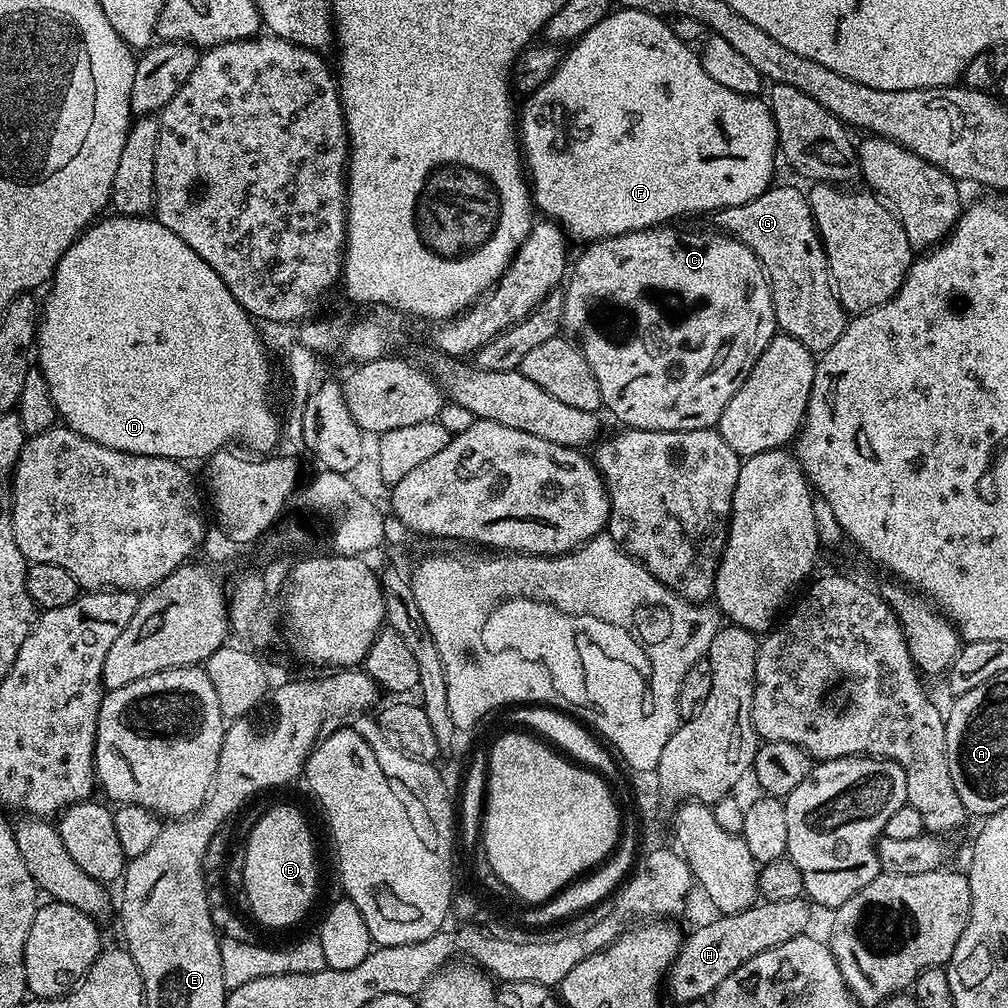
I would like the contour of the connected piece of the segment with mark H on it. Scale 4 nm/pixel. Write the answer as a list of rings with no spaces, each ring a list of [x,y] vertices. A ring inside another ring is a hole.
[[[789,898],[786,902],[764,900],[741,912],[717,915],[717,920],[712,920],[683,937],[678,954],[668,968],[667,995],[669,992],[680,1006],[711,996],[723,980],[734,974],[738,966],[742,966],[742,962],[750,962],[750,958],[774,946],[782,946],[782,942],[790,942],[805,935],[809,931],[808,923],[812,920],[811,910],[813,911],[807,899]]]

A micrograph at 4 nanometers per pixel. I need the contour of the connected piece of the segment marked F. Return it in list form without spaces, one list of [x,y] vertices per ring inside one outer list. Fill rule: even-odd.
[[[621,7],[620,12],[617,10],[609,11],[607,16],[604,16],[598,21],[590,30],[586,30],[586,34],[581,36],[579,40],[571,45],[569,52],[563,53],[559,66],[554,70],[554,74],[545,84],[538,86],[538,90],[534,90],[527,97],[528,100],[518,112],[518,144],[522,149],[522,159],[526,165],[526,175],[530,181],[530,191],[535,207],[540,208],[545,217],[549,220],[555,220],[565,233],[573,241],[584,240],[583,242],[595,242],[597,240],[605,240],[611,236],[621,236],[627,232],[637,232],[643,228],[655,228],[657,226],[667,225],[669,222],[676,222],[679,216],[688,216],[691,212],[713,212],[719,213],[721,210],[729,208],[730,206],[742,206],[746,202],[750,202],[754,198],[758,198],[758,194],[762,194],[773,183],[772,167],[775,166],[776,160],[778,164],[778,141],[776,138],[776,123],[772,117],[772,109],[767,103],[760,101],[759,95],[743,96],[734,90],[726,90],[726,86],[722,86],[722,82],[714,82],[714,78],[710,78],[710,74],[706,74],[706,70],[702,70],[702,62],[699,55],[689,45],[683,44],[670,30],[670,26],[661,17],[651,16],[642,10],[634,10],[633,8]]]

